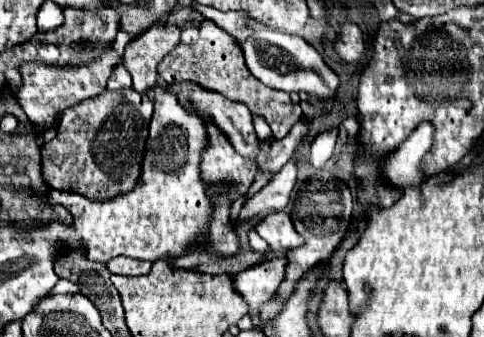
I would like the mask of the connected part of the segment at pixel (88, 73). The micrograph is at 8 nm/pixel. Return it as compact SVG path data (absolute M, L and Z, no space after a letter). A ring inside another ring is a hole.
M112 43L96 57L92 63L80 65L80 67L58 67L58 65L46 65L46 63L24 63L20 65L20 75L22 75L22 85L16 91L16 99L24 113L28 115L30 123L40 129L40 133L56 127L60 115L72 107L82 103L84 99L96 97L106 89L106 83L110 79L110 73L114 71L116 65L122 63L122 55L114 51Z

